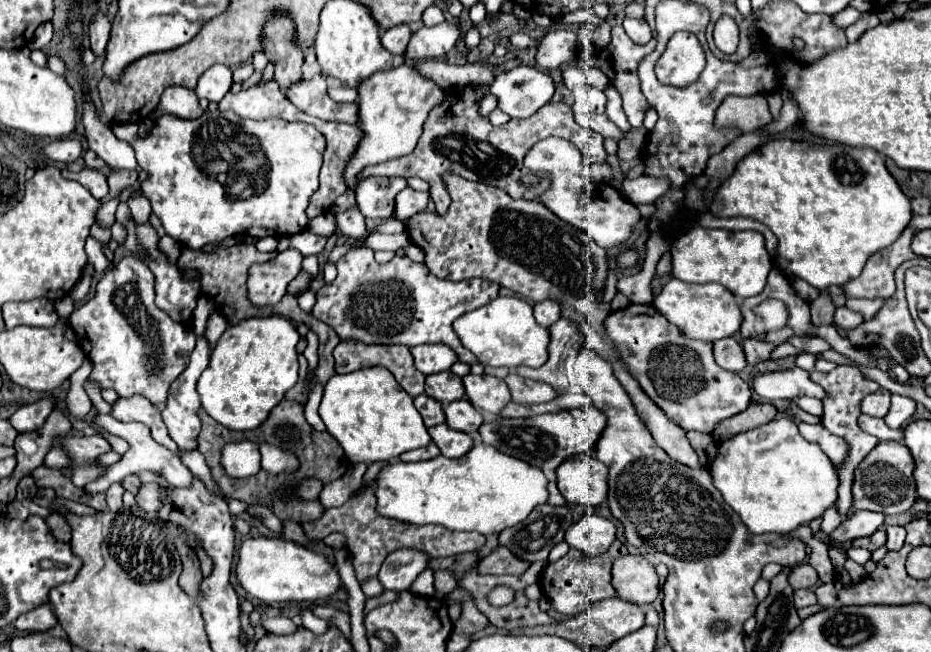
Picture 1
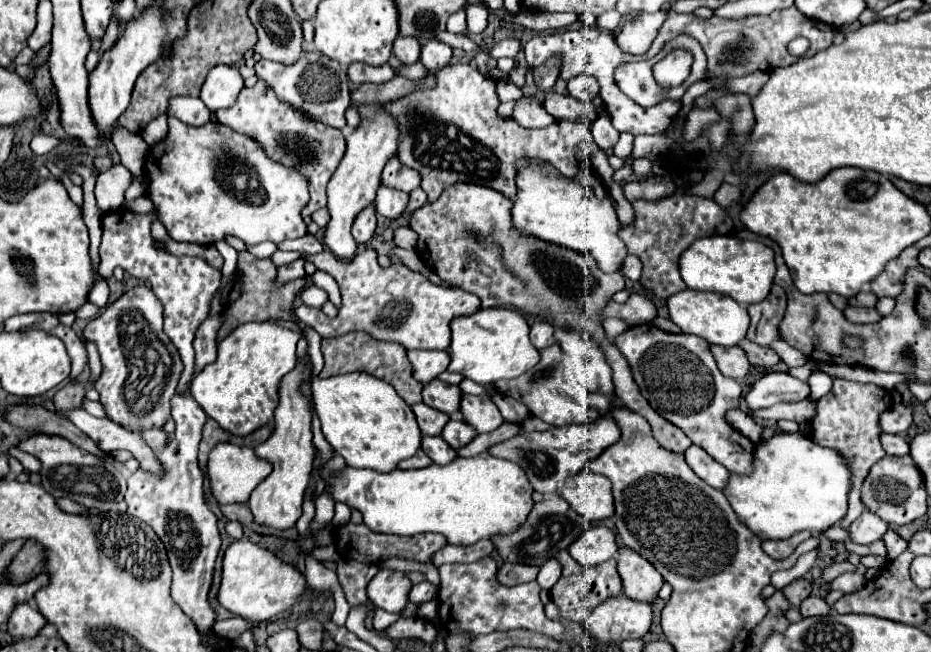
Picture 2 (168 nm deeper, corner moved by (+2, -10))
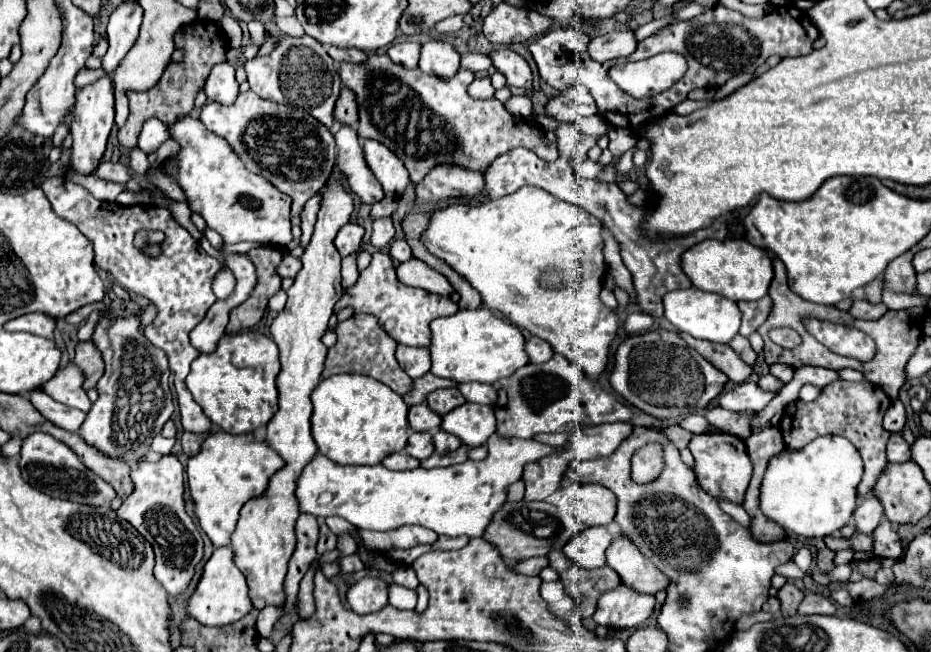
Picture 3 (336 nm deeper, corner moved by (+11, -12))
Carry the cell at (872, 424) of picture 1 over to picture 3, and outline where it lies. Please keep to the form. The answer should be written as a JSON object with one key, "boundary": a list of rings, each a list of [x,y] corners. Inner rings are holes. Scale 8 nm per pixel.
{"boundary":[[[898,433],[892,435],[890,441],[888,441],[888,461],[892,461],[892,463],[910,461],[910,445]]]}

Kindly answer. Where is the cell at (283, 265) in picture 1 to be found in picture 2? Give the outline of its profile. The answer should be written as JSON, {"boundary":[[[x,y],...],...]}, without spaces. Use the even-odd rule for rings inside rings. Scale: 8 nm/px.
{"boundary":[[[297,259],[297,261],[289,263],[289,265],[283,265],[283,267],[279,267],[277,271],[279,271],[279,273],[277,273],[275,281],[281,283],[281,285],[285,285],[285,283],[289,283],[289,281],[293,281],[293,279],[305,277],[305,271],[303,271],[303,259]]]}

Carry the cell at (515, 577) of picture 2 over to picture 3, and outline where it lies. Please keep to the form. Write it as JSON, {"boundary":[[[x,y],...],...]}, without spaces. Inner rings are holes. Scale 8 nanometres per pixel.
{"boundary":[[[538,557],[538,559],[528,559],[516,565],[514,571],[524,573],[524,575],[538,575],[544,567],[548,567],[548,557]]]}

